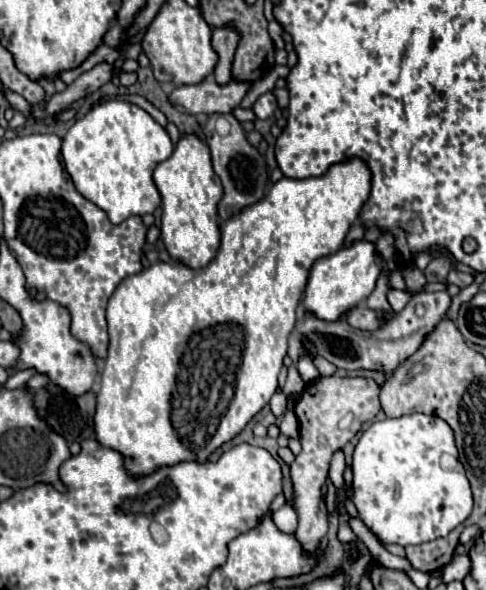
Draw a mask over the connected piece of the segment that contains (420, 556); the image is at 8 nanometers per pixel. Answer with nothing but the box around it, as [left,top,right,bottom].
[407,526,463,572]

